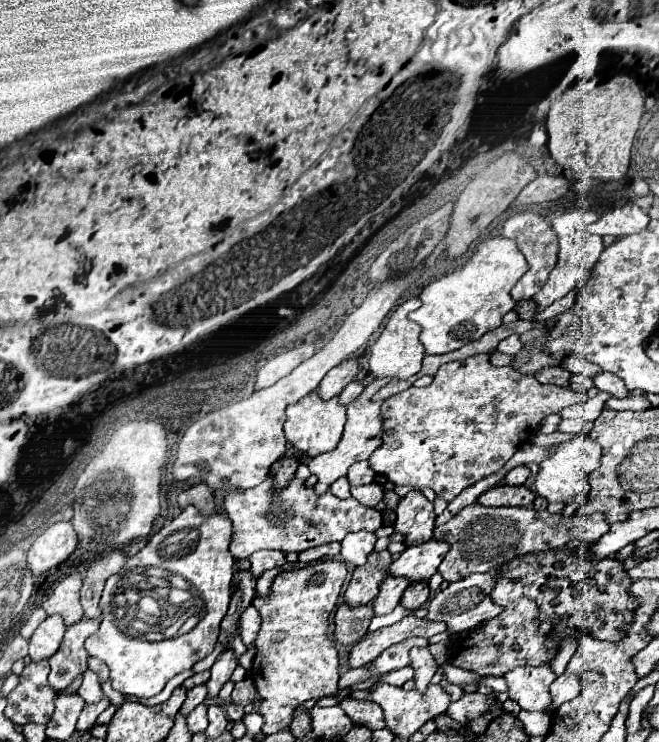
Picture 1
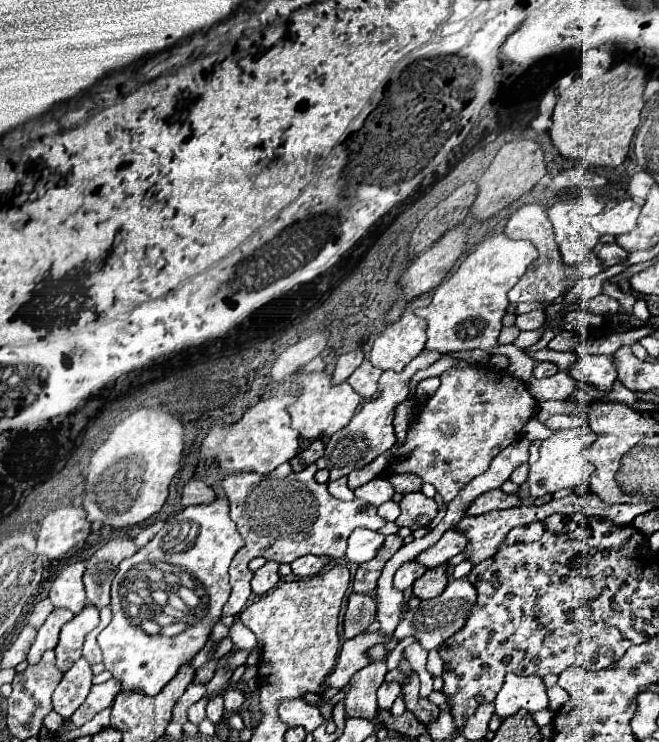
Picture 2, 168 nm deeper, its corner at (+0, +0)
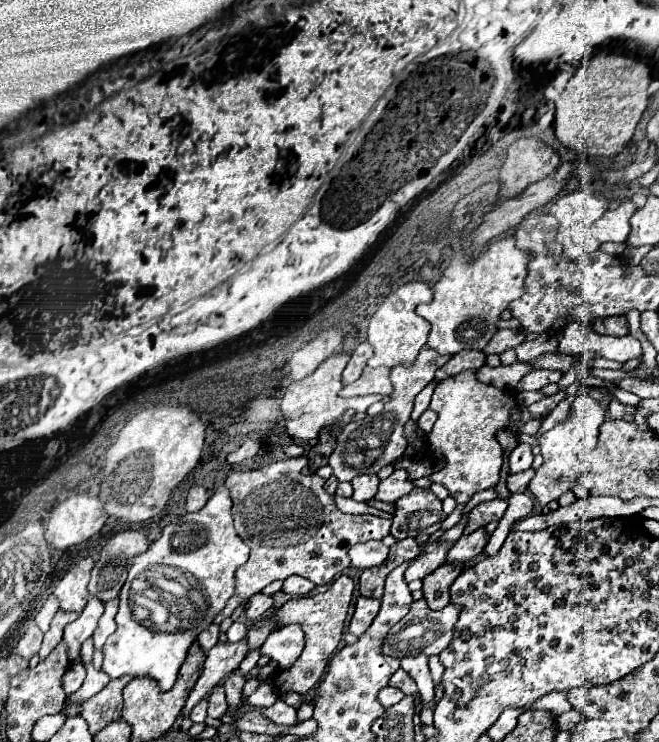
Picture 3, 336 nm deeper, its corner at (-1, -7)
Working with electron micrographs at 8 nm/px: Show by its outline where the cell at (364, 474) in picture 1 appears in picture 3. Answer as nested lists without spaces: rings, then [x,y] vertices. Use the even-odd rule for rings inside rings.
[[[363,474],[363,476],[357,476],[355,480],[351,480],[351,484],[353,484],[353,500],[367,502],[367,500],[371,500],[377,494],[379,476]]]

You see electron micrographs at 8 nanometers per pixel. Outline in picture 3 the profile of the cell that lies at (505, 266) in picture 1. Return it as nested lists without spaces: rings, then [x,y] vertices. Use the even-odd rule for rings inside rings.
[[[511,236],[491,242],[489,248],[475,260],[455,256],[443,278],[433,288],[433,302],[421,304],[417,308],[419,316],[423,316],[431,324],[427,346],[439,354],[485,350],[485,346],[497,332],[501,312],[509,306],[511,300],[519,298],[525,292],[525,278],[529,272],[527,264],[527,252],[521,252]]]

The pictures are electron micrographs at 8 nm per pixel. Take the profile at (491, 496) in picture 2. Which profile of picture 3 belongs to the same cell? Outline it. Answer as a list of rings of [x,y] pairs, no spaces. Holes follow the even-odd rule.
[[[497,498],[497,500],[491,500],[491,502],[483,502],[479,506],[475,506],[469,514],[469,520],[467,520],[467,526],[465,526],[465,532],[471,534],[475,532],[477,528],[483,528],[487,526],[489,522],[493,520],[501,520],[501,516],[505,514],[507,510],[507,502]]]

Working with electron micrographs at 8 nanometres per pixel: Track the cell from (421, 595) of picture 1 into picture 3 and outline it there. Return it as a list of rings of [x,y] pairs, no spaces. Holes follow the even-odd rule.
[[[443,564],[433,574],[423,578],[423,598],[427,604],[435,610],[441,610],[449,604],[449,588],[455,582],[455,578],[461,574],[463,564]],[[457,572],[457,574],[455,574]]]

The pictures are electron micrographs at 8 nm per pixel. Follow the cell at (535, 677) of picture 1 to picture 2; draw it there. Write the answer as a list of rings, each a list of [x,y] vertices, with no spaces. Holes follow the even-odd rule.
[[[510,675],[506,677],[504,687],[498,691],[494,703],[496,703],[496,715],[500,719],[512,717],[520,709],[526,709],[528,713],[536,713],[548,707],[546,687],[540,677]]]

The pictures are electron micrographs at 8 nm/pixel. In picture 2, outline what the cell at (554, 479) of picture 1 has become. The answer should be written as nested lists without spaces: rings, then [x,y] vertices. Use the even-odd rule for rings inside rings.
[[[580,425],[572,429],[558,429],[552,431],[548,439],[540,445],[540,459],[530,465],[528,473],[528,485],[532,497],[542,497],[546,493],[556,493],[558,489],[576,489],[582,481],[586,481],[594,473],[594,465],[586,461],[584,449],[588,449],[594,443],[596,433],[590,429],[590,425]]]

